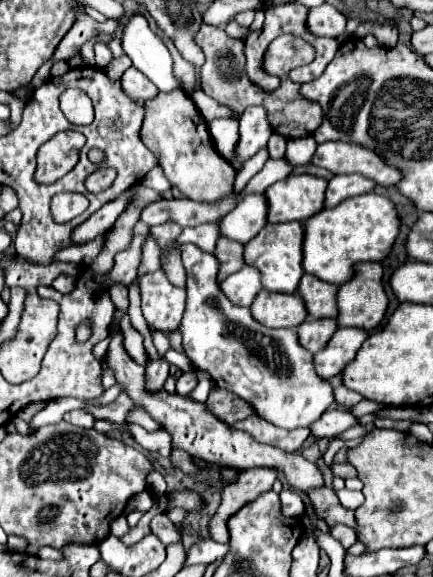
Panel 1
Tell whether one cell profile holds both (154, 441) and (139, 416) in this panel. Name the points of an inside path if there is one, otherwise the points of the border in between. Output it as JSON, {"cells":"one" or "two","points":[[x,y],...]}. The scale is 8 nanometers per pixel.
{"cells":"two","points":[[128,424],[137,424],[138,426],[142,426],[143,428],[145,428],[145,430],[148,430],[149,432],[155,432],[161,427]]}

